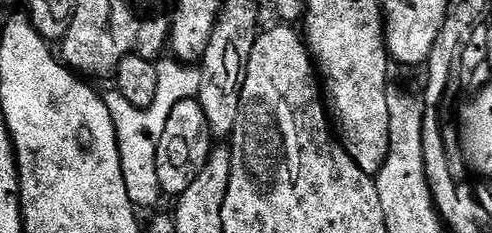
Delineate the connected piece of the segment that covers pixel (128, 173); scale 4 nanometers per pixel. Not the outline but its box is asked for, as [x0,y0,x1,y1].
[104,61,201,208]

